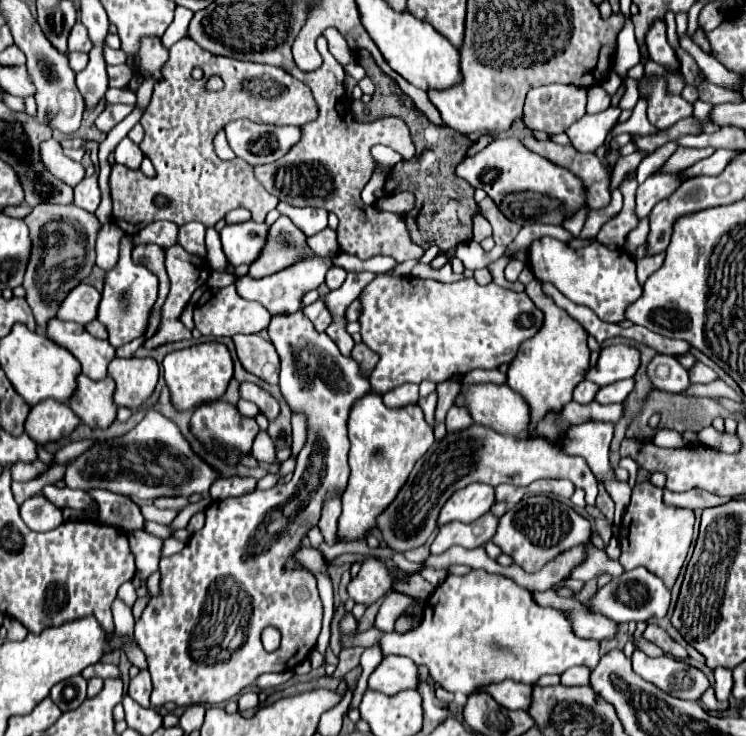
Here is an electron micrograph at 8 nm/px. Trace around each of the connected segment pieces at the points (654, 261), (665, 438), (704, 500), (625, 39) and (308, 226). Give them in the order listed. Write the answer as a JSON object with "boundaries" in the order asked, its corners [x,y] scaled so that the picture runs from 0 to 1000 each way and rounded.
{"boundaries":[[[[882,344],[877,349],[866,349],[866,352],[855,352],[853,355],[855,357],[855,382],[858,382],[858,387],[863,387],[866,376],[871,371],[877,371],[887,360],[887,355],[890,355],[890,344]]],[[[883,583],[875,595],[875,602],[890,609],[918,607],[914,591],[901,583]]],[[[890,664],[890,683],[893,686],[920,689],[920,692],[928,692],[928,694],[968,686],[973,681],[976,681],[973,675],[962,675],[962,673],[954,673],[954,670],[941,667],[941,664],[925,664],[925,667],[917,667],[917,670],[901,670],[898,664]]],[[[839,29],[836,39],[828,48],[828,69],[823,80],[823,96],[836,107],[842,102],[842,94],[858,86],[858,64],[850,53],[850,37],[847,29]]],[[[375,276],[373,281],[378,292],[389,295],[391,303],[410,319],[424,319],[440,306],[440,289],[437,284],[424,284],[424,281],[391,281],[386,276]]]]}

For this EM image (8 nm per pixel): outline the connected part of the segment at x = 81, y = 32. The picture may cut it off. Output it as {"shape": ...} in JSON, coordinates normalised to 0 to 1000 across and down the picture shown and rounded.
{"shape":[[[102,31],[94,50],[91,50],[91,69],[113,69],[118,72],[123,67],[123,58],[118,53],[115,37],[110,31]]]}

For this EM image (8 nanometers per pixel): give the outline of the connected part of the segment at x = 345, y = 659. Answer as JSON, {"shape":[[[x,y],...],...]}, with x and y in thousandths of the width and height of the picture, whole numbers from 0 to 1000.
{"shape":[[[479,879],[458,883],[454,890],[454,899],[450,906],[450,912],[445,916],[444,920],[458,920],[465,913],[480,905],[485,886],[487,883],[479,883]]]}

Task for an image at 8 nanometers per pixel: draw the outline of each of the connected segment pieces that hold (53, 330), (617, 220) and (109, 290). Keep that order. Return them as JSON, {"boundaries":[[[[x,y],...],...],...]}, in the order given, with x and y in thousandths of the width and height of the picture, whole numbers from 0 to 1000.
{"boundaries":[[[[80,433],[64,436],[64,458],[107,490],[115,512],[139,515],[145,510],[142,499],[155,485],[155,474],[145,463],[126,461],[110,442]]],[[[839,246],[834,251],[834,265],[836,265],[836,281],[834,287],[818,298],[815,303],[807,306],[802,317],[802,327],[818,338],[831,338],[836,333],[836,322],[858,303],[853,295],[853,279],[850,279],[850,265],[853,265],[853,246]]],[[[161,338],[158,360],[142,371],[142,385],[137,395],[137,409],[131,417],[131,436],[145,447],[145,463],[161,471],[180,458],[193,452],[196,431],[212,401],[212,376],[193,360],[182,360],[174,352],[174,338]]]]}

